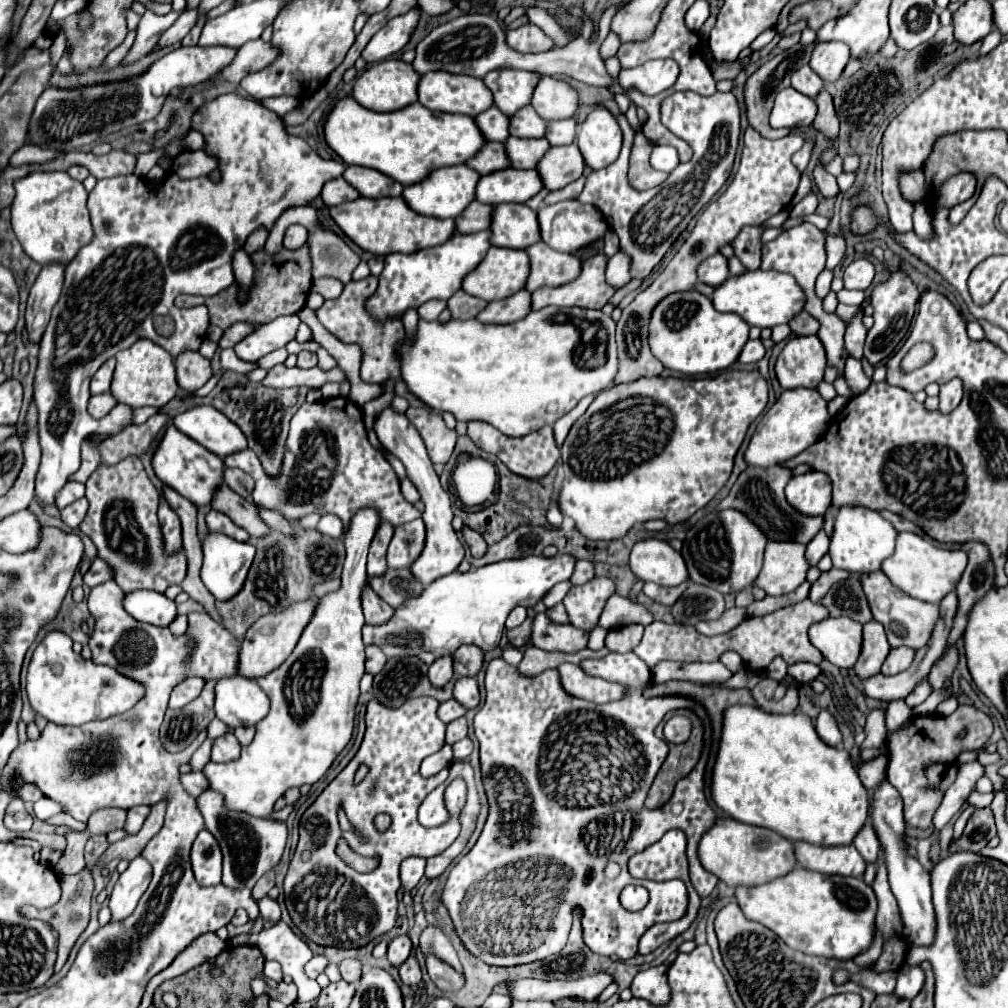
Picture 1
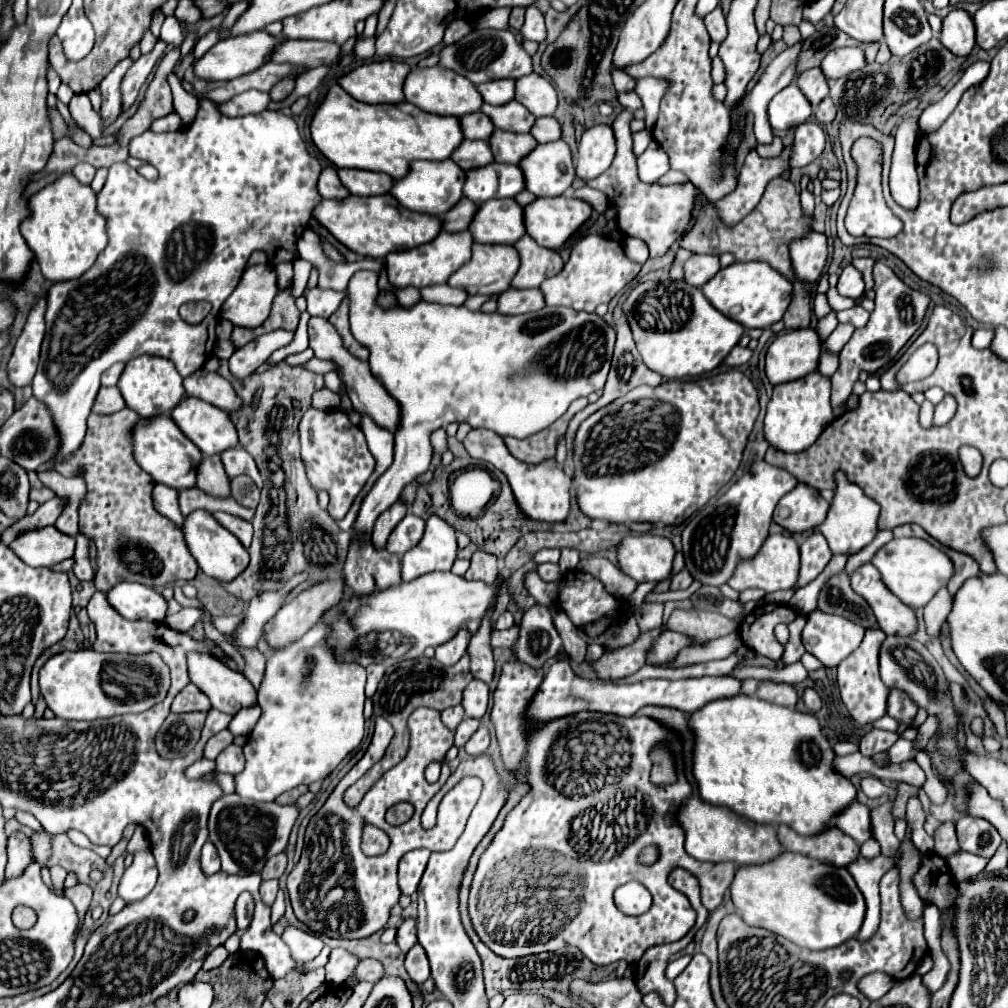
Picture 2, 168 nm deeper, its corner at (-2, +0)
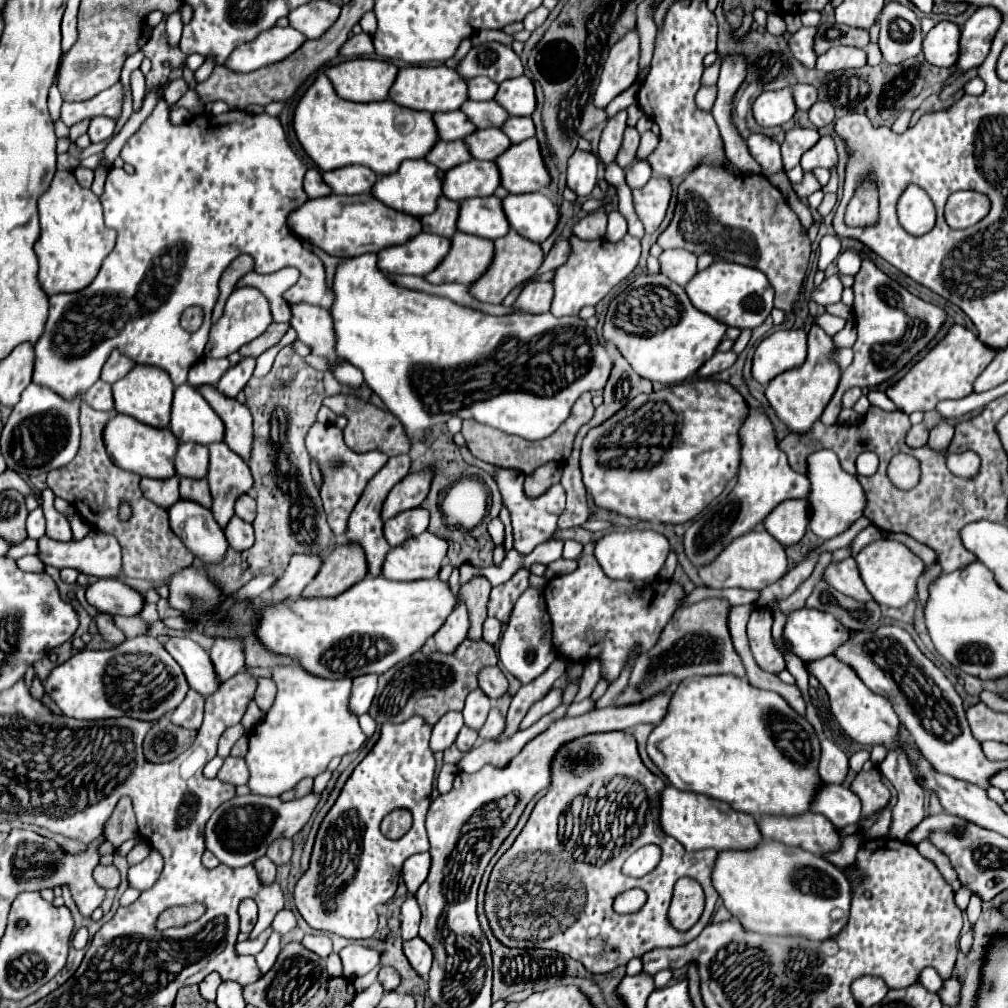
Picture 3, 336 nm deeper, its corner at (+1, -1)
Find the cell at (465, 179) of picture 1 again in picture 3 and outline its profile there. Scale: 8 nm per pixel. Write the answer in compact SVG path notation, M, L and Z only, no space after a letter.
M405 161L401 163L397 173L379 177L377 183L373 185L371 195L377 197L381 203L385 203L387 207L393 207L397 211L405 211L413 217L423 217L435 211L437 207L437 199L443 195L443 173L439 167L433 167L429 161Z

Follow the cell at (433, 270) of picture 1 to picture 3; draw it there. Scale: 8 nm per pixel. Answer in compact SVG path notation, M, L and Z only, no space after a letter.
M419 233L411 241L387 247L377 255L377 267L383 273L405 273L425 277L449 251L449 239L433 233Z

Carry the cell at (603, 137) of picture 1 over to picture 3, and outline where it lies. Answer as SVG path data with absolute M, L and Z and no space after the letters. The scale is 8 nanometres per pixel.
M577 149L569 159L567 167L567 187L573 189L579 197L585 197L597 185L597 169L599 157L593 151Z

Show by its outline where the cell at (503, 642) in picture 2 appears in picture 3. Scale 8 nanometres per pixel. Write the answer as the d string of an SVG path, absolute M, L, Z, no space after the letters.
M465 639L453 655L423 655L421 651L417 651L417 655L411 655L409 659L393 665L389 671L379 675L379 689L371 703L369 715L381 725L403 723L415 713L425 717L429 725L435 725L447 711L463 709L467 693L477 687L477 673L487 665L497 665L497 653L495 647L491 643L485 643L483 639Z

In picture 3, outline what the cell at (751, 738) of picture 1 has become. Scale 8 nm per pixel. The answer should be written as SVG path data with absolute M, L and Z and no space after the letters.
M735 675L701 677L677 685L665 719L649 735L647 753L677 789L723 799L735 811L745 811L755 817L803 815L811 809L817 791L823 787L817 771L821 747L811 723L795 713L781 695L755 689Z

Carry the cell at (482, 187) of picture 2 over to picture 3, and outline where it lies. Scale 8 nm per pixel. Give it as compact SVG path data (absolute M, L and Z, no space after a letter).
M477 161L461 163L453 167L443 177L445 197L451 201L471 199L471 197L489 197L501 185L499 169L493 161Z

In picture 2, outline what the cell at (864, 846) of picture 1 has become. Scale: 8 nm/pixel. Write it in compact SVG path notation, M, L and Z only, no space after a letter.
M858 800L848 804L848 808L840 810L840 814L834 816L834 824L854 838L858 844L864 844L866 840L872 838L870 832L870 808Z

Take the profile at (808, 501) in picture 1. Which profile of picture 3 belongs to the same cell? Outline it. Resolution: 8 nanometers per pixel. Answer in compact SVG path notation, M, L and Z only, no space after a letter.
M789 499L777 505L765 517L763 525L783 547L799 543L809 527L807 499Z

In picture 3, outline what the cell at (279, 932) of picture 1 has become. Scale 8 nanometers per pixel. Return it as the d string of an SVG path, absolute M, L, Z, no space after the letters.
M305 935L303 947L317 953L317 955L329 955L331 953L331 939L325 935Z

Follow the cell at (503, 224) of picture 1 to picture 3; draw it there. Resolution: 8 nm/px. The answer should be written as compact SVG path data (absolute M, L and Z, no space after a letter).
M491 195L491 197L473 197L461 201L457 229L493 241L499 239L501 235L507 235L511 227L501 207L501 199Z

